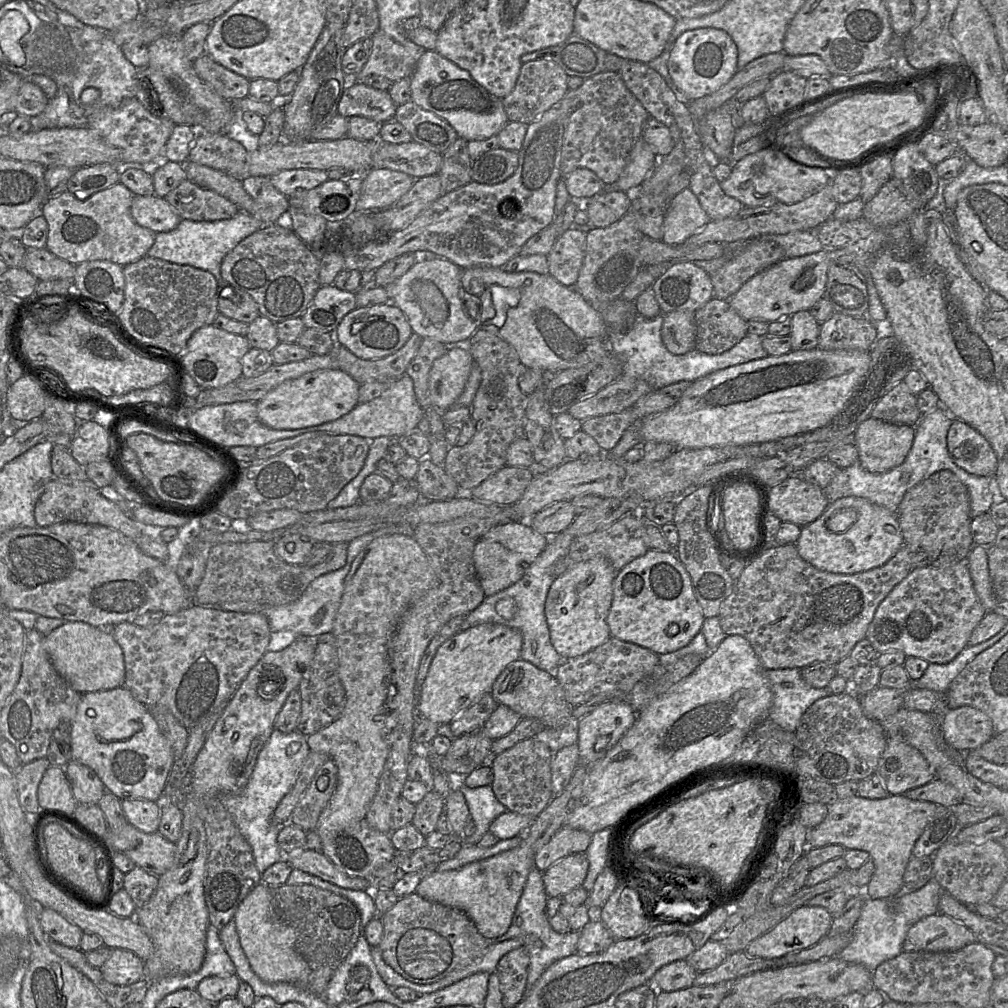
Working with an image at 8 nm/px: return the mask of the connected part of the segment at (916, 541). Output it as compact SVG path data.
M938 471L910 488L899 504L896 516L904 545L911 552L929 553L934 559L931 566L935 568L967 561L975 545L970 532L969 491L951 471Z

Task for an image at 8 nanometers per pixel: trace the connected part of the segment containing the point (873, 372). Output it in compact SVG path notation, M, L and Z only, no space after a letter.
M890 323L889 336L877 339L875 341L870 350L870 358L870 364L866 374L855 387L843 408L828 424L813 431L804 432L781 439L776 439L760 444L743 445L745 448L745 456L751 456L756 459L764 459L768 457L774 457L794 447L812 442L851 440L852 435L858 426L871 415L871 412L878 401L896 384L902 382L909 371L914 368L912 358L908 350L892 334Z

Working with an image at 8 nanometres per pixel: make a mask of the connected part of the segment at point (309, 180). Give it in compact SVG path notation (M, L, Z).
M310 169L283 170L270 177L274 187L287 197L298 189L314 189L327 180L327 171Z

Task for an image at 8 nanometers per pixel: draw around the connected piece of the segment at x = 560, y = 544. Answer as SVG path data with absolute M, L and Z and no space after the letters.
M564 531L549 537L546 548L527 569L522 579L495 595L487 596L476 610L467 615L461 626L461 631L485 623L501 624L516 629L523 636L520 659L549 673L555 673L564 660L551 643L550 630L545 615L545 602L549 589L557 578L554 575L554 565L557 560L567 555L574 539L572 535L564 533Z

